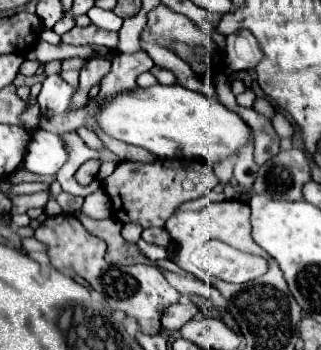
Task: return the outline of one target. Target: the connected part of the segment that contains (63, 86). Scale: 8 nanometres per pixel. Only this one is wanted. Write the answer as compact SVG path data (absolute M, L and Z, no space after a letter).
M48 75L42 83L42 91L38 95L40 111L46 117L54 117L58 113L70 111L70 99L74 95L74 87L70 87L60 75Z

